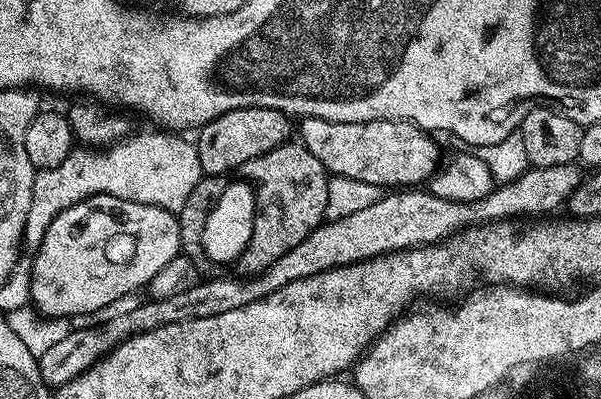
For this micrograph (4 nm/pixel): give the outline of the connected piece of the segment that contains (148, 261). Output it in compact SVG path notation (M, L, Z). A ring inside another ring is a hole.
M93 194L86 201L74 204L70 208L66 208L66 212L54 216L50 228L46 228L42 244L34 252L33 258L36 259L30 262L32 273L31 305L49 318L73 316L72 314L96 314L99 310L104 310L107 306L114 305L119 298L124 298L127 294L134 293L139 286L141 288L147 287L152 279L158 278L161 269L170 263L170 260L178 258L180 253L179 220L173 211L163 210L150 204L138 204L130 200L122 200L118 196L110 196L109 194Z

